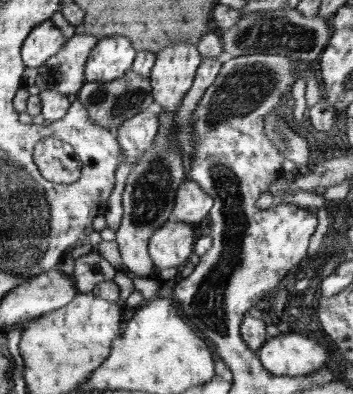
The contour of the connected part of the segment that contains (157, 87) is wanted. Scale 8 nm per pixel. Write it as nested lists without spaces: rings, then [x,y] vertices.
[[[174,44],[155,55],[150,71],[151,94],[162,111],[176,111],[188,90],[192,88],[195,72],[203,61],[196,46]]]

